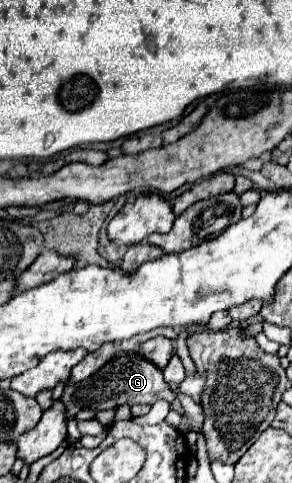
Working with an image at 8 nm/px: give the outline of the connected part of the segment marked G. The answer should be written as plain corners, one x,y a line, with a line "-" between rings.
130,353
126,357
126,363
118,363
118,355
110,359
100,371
96,371
92,377
86,381
80,381
76,385
68,385
60,397
60,401
66,405
68,417
74,417
80,409
92,409
92,411
102,411
102,409
114,409
118,405
154,405
158,399
168,399
174,401
174,393
170,391
168,383
164,381
162,369
158,369
152,361
138,353

